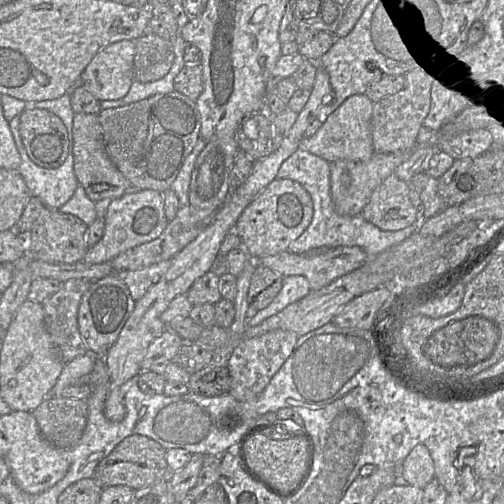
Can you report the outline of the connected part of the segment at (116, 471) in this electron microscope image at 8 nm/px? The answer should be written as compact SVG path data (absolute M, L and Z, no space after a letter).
M134 434L123 439L105 457L94 471L93 478L103 487L124 485L138 490L153 485L158 480L165 479L169 472L167 449L156 440L141 434Z

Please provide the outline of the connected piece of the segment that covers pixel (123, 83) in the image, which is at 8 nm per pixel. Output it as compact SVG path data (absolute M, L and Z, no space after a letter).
M134 40L109 44L85 68L82 86L99 101L122 99L134 81L134 56Z

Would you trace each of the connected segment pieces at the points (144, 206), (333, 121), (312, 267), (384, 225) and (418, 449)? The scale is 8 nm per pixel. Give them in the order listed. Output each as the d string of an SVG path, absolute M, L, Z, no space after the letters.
M136 189L112 199L104 218L101 239L87 249L82 261L89 264L110 262L119 254L160 236L168 221L164 212L164 196L149 189Z
M365 94L348 97L311 137L304 137L299 148L328 162L337 160L368 161L375 153L372 143L372 115L374 103Z
M336 246L320 248L302 254L296 254L286 250L275 255L265 256L255 260L257 261L257 265L268 267L284 277L302 275L309 281L310 290L319 290L329 285L335 279L361 267L368 259L369 257L366 252L358 246Z
M395 173L387 177L372 193L364 207L362 217L384 231L398 231L419 223L419 211L409 196L410 184L400 180Z
M417 444L401 464L401 474L409 485L424 488L434 477L433 459L424 444Z

